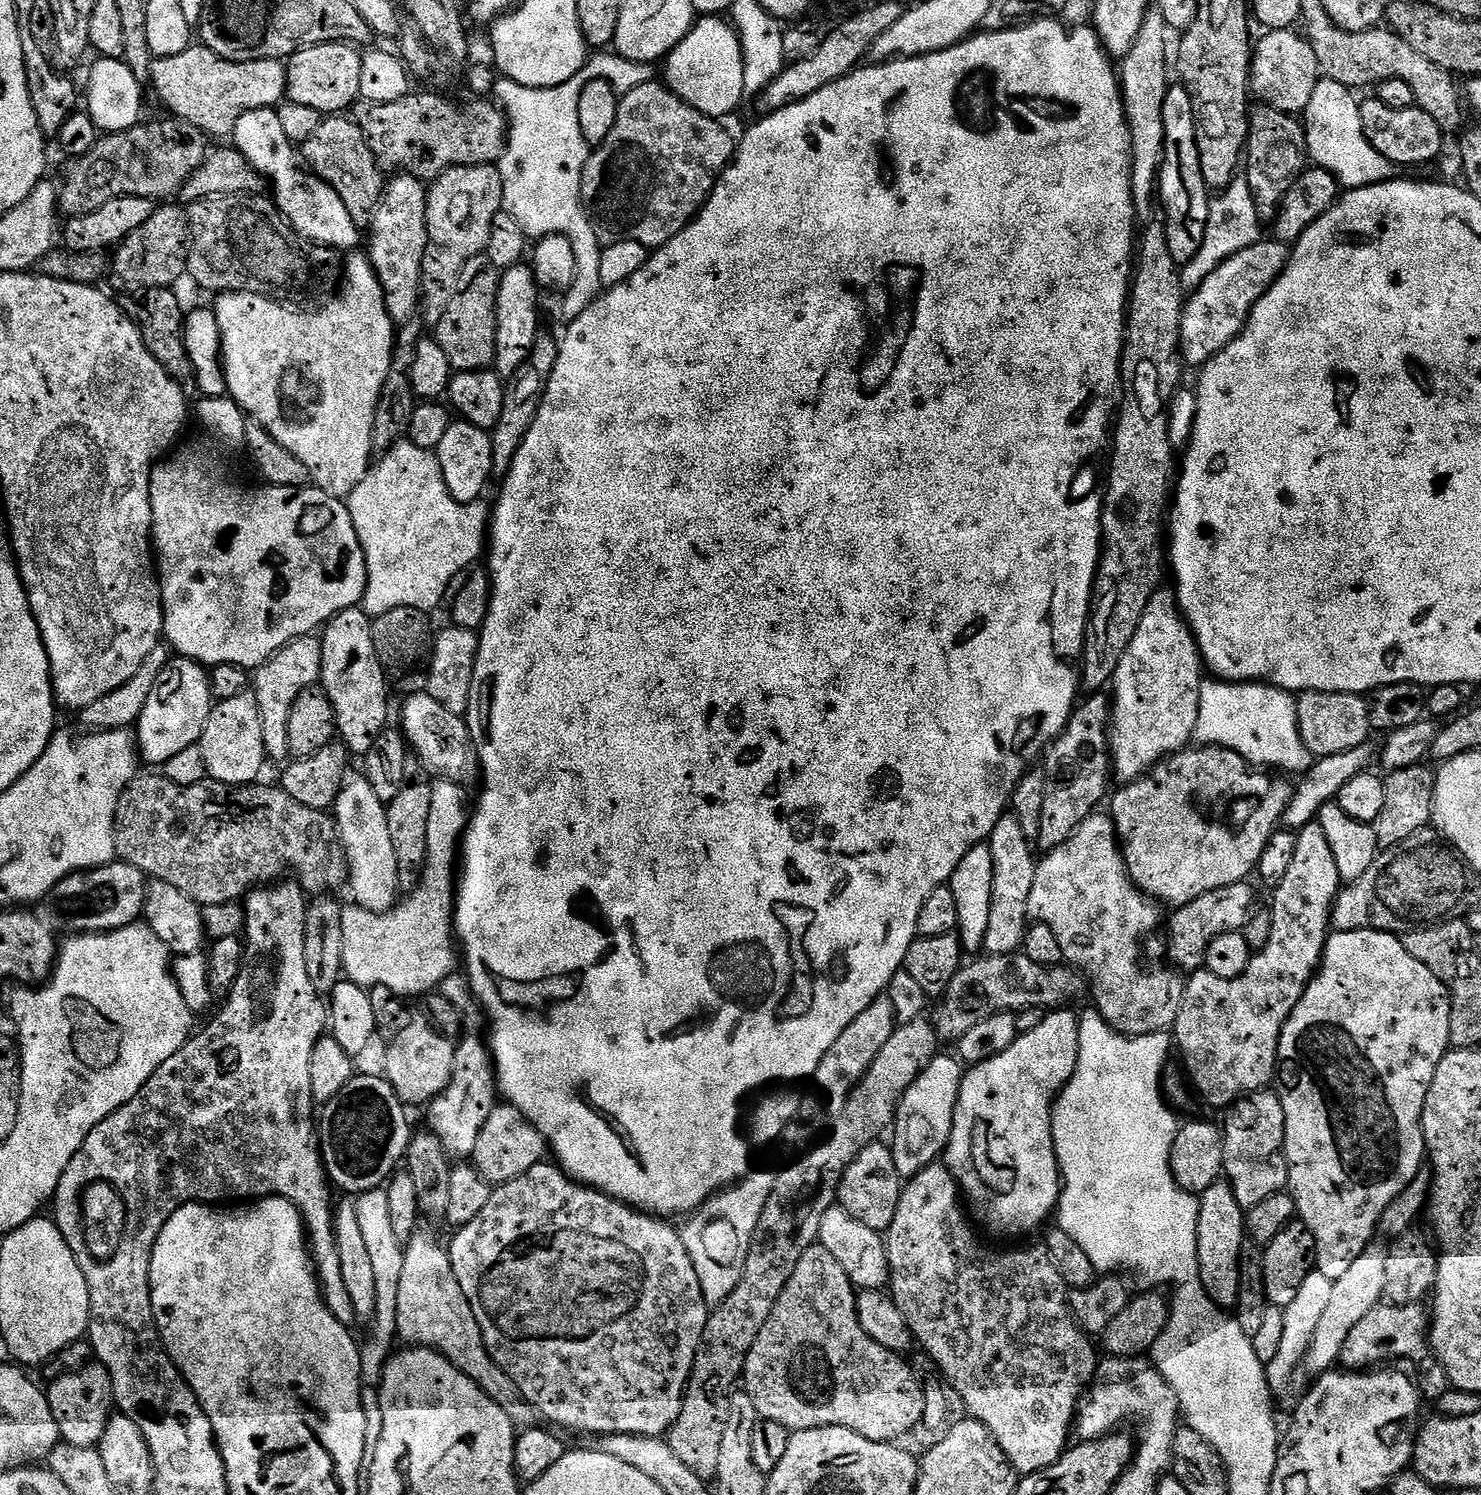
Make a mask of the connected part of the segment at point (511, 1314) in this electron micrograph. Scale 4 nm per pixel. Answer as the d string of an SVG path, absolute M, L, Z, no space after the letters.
M552 1162L536 1164L530 1170L526 1170L526 1174L522 1174L510 1182L499 1185L493 1191L490 1202L486 1202L486 1206L482 1206L482 1214L478 1214L478 1218L474 1218L466 1226L455 1229L454 1235L456 1237L453 1238L452 1244L449 1243L447 1245L448 1257L454 1266L454 1278L458 1278L458 1286L462 1286L462 1294L466 1294L466 1302L470 1302L470 1310L474 1310L474 1318L478 1318L478 1326L482 1330L484 1345L487 1346L489 1354L494 1358L494 1362L515 1382L516 1389L519 1390L525 1402L532 1407L533 1413L540 1415L541 1412L549 1420L549 1422L547 1421L549 1425L557 1424L557 1426L552 1426L555 1426L557 1429L565 1428L565 1430L560 1429L565 1433L581 1432L584 1436L592 1436L591 1438L613 1436L614 1434L667 1437L668 1432L674 1426L674 1422L678 1422L678 1414L682 1414L684 1392L688 1389L688 1379L694 1370L694 1358L700 1349L702 1334L706 1330L706 1322L710 1315L710 1305L708 1305L706 1298L702 1294L702 1282L698 1282L698 1270L694 1270L694 1262L690 1262L690 1254L682 1242L679 1231L675 1227L672 1229L668 1225L671 1223L667 1219L645 1214L635 1208L629 1208L628 1205L613 1200L611 1196L603 1194L588 1194L592 1196L583 1196L580 1192L583 1192L581 1185L577 1184L571 1176L565 1176L563 1171Z

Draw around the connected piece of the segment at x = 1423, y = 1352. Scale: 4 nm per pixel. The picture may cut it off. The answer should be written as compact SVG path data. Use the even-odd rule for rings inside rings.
M1381 1302L1350 1330L1350 1338L1346 1338L1346 1346L1342 1346L1342 1354L1338 1361L1344 1370L1372 1370L1384 1366L1387 1360L1413 1360L1416 1364L1424 1364L1424 1384L1422 1380L1422 1396L1425 1401L1438 1402L1442 1394L1450 1390L1448 1375L1436 1353L1430 1350L1430 1312L1423 1303L1390 1304Z

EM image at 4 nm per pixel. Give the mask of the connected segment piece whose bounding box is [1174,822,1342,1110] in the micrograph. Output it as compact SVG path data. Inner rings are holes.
M1313 822L1299 829L1296 832L1296 841L1298 846L1294 850L1290 871L1271 893L1272 925L1269 941L1264 948L1253 955L1252 961L1238 978L1223 980L1212 972L1201 970L1191 973L1184 985L1182 1006L1174 1025L1174 1044L1178 1052L1180 1048L1180 1056L1184 1059L1183 1071L1191 1087L1196 1087L1201 1098L1212 1108L1227 1109L1240 1097L1249 1096L1252 1092L1263 1092L1271 1085L1268 1083L1273 1083L1278 1042L1284 1023L1290 1018L1294 1006L1298 1006L1324 956L1332 923L1332 907L1341 890L1342 881L1338 874L1338 865L1334 862L1334 854L1330 851L1330 842L1326 842L1326 834L1320 823Z

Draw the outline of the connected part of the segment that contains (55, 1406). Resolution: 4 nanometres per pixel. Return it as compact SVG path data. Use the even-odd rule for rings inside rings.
M89 1362L77 1372L68 1372L62 1378L51 1381L47 1385L46 1395L50 1402L50 1410L58 1424L60 1439L64 1444L96 1448L104 1431L108 1429L108 1418L113 1415L112 1379L99 1362Z

